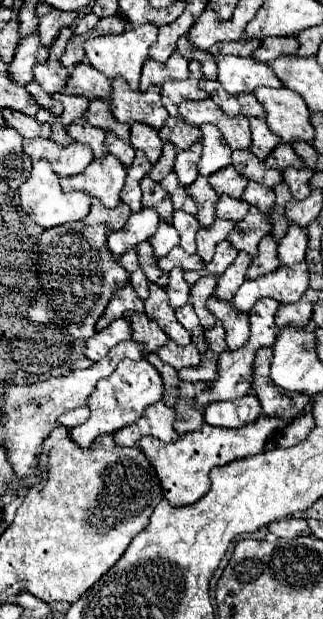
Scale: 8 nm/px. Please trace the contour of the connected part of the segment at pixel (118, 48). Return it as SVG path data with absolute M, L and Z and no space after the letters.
M143 23L139 27L127 29L123 33L117 35L101 35L101 37L93 37L85 43L85 53L87 53L87 61L99 69L101 73L105 73L109 79L115 77L123 77L131 89L139 87L139 77L141 77L141 67L145 63L145 59L149 57L149 47L155 43L157 39L157 31L159 27L155 27L155 23Z

